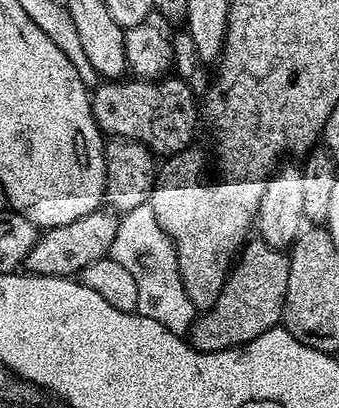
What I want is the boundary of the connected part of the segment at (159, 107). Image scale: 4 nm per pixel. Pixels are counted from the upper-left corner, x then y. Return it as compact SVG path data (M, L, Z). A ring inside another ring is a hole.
M175 74L158 80L120 78L99 82L91 92L91 109L104 137L136 140L159 158L188 151L195 136L195 123L201 120L201 108L195 105L194 90Z

